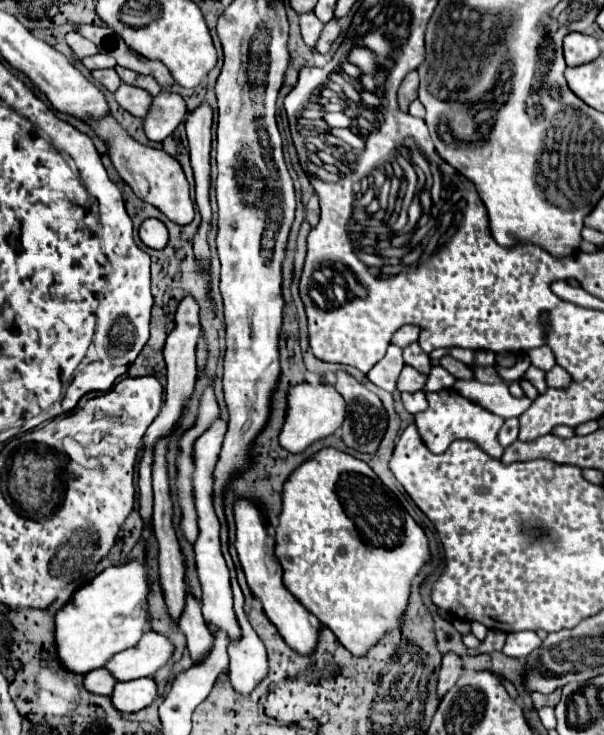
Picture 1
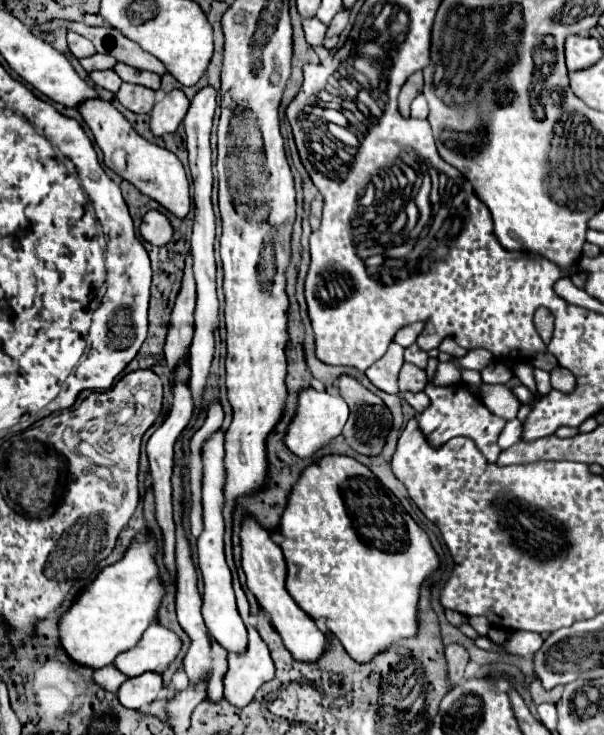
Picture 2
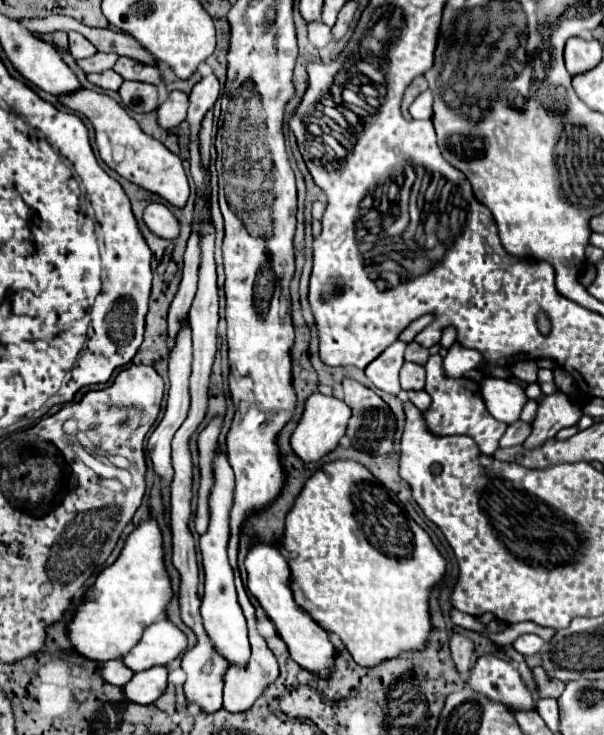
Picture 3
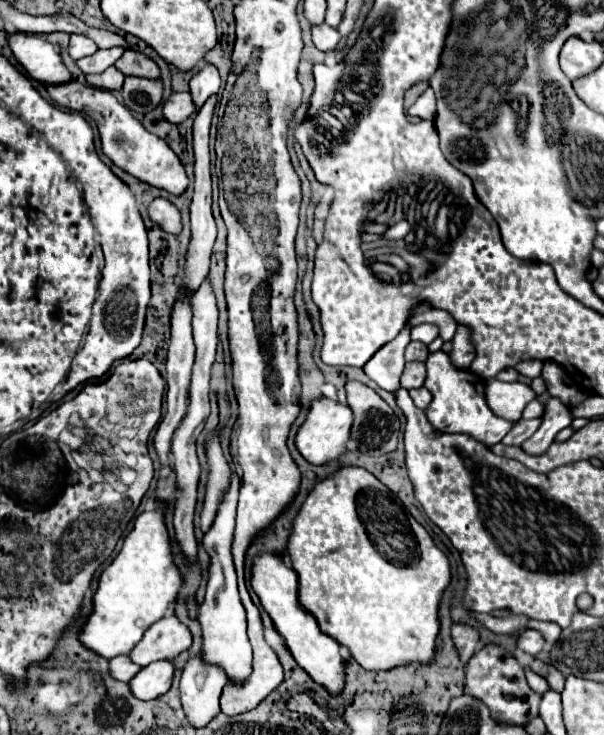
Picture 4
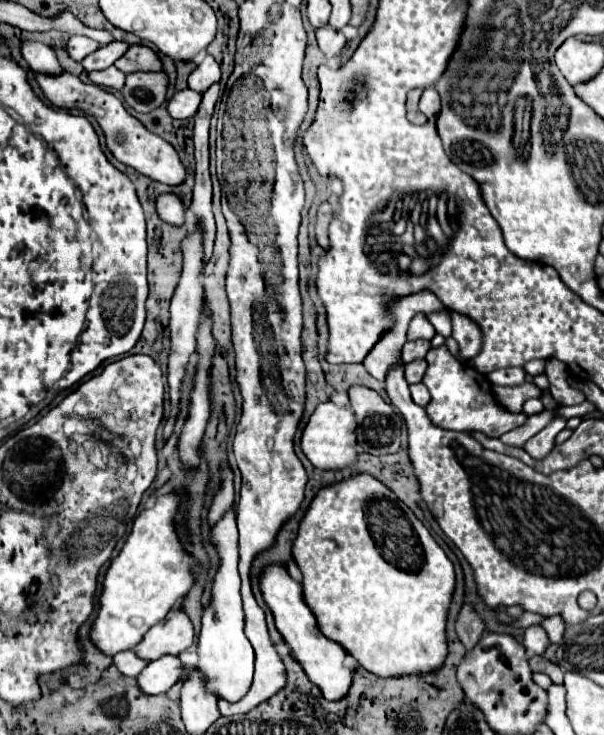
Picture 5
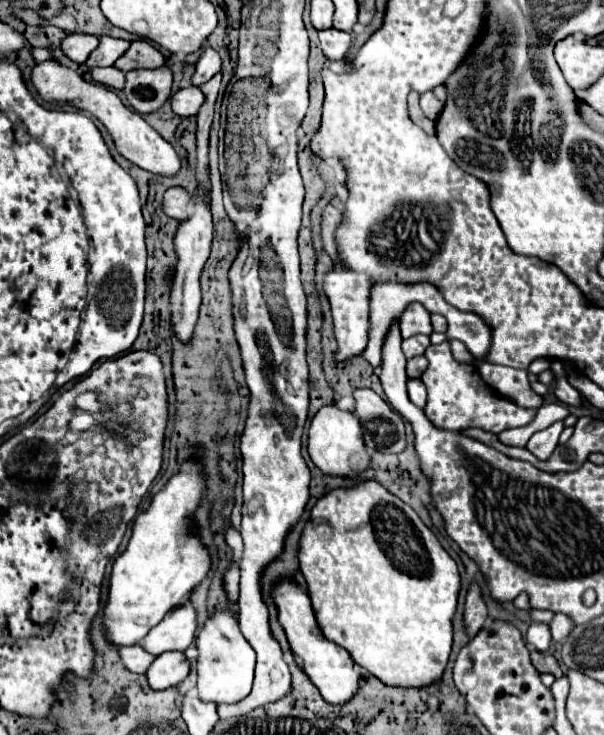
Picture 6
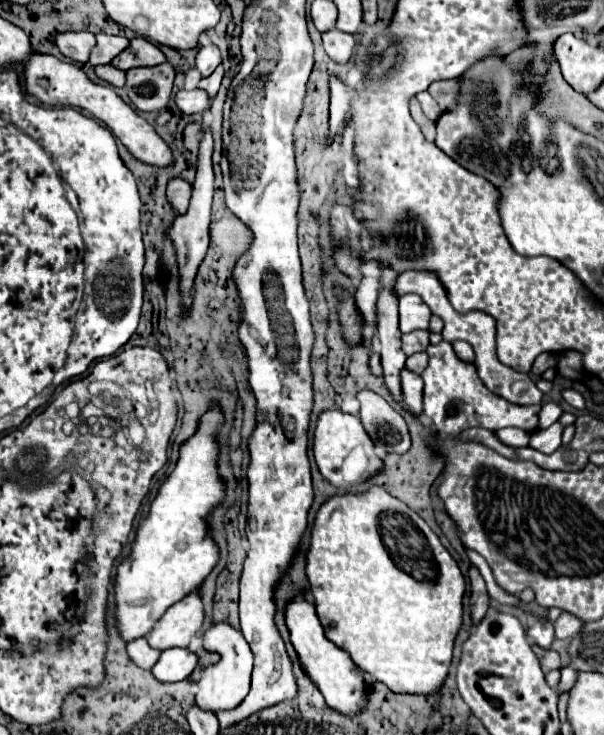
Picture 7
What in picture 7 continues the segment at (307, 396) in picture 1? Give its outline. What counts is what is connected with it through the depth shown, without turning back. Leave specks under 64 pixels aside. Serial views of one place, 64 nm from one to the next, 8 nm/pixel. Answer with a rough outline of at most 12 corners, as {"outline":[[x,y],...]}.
{"outline":[[320,414],[314,458],[336,488],[384,470],[360,420]]}

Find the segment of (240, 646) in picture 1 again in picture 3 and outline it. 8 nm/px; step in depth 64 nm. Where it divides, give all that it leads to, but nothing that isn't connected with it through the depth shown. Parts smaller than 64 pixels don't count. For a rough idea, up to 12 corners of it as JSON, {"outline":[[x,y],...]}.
{"outline":[[236,576],[252,656],[224,676],[224,710],[246,712],[280,676],[256,630],[256,610]]}

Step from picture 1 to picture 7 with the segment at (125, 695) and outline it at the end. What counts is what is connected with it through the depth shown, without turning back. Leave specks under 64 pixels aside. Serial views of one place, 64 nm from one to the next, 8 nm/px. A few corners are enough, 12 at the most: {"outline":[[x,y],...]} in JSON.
{"outline":[[188,648],[164,650],[152,674],[178,682],[192,674],[198,656]]}

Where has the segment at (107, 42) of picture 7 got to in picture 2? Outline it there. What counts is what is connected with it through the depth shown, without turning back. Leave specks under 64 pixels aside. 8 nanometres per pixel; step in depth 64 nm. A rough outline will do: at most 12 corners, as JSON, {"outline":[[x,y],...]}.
{"outline":[[94,54],[82,58],[86,72],[114,68],[116,58]]}

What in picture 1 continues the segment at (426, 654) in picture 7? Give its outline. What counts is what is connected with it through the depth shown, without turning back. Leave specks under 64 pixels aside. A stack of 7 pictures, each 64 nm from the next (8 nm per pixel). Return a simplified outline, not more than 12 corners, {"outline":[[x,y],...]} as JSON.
{"outline":[[336,448],[284,484],[290,594],[354,656],[402,628],[424,530]]}

